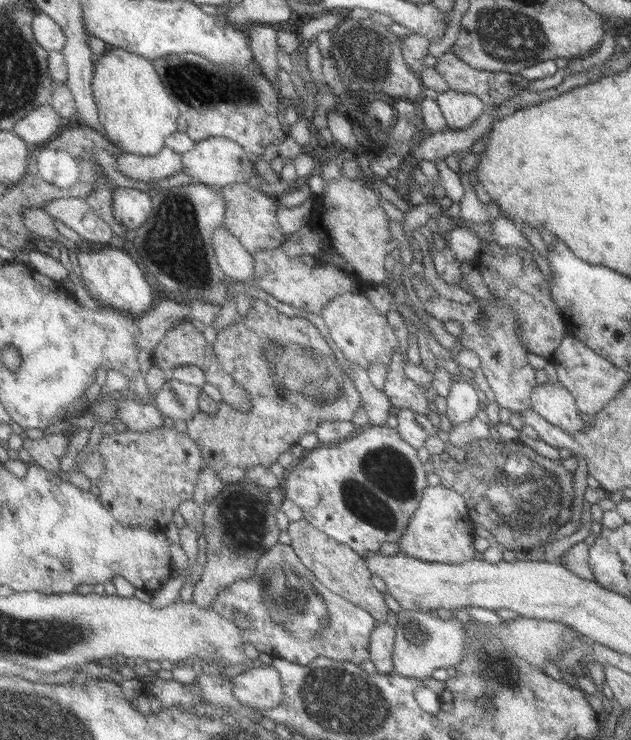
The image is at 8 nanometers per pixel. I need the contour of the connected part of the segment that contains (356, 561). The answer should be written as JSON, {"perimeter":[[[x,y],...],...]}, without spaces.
{"perimeter":[[[304,519],[297,522],[291,521],[287,532],[291,538],[290,545],[300,556],[301,562],[304,562],[305,566],[313,571],[313,574],[317,575],[317,578],[329,590],[333,590],[335,594],[349,598],[349,602],[369,610],[377,618],[377,624],[385,623],[388,609],[383,601],[383,593],[377,591],[377,588],[373,586],[373,580],[371,580],[373,574],[367,566],[364,556],[315,529]]]}

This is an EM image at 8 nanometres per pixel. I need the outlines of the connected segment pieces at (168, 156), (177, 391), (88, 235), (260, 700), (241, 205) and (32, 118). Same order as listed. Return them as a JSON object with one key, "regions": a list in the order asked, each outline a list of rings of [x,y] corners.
{"regions":[[[[167,146],[150,157],[122,152],[116,156],[116,168],[127,178],[155,184],[155,181],[172,177],[184,170],[183,155]]],[[[171,378],[157,393],[154,405],[174,422],[190,421],[201,412],[201,396],[204,396],[202,389]]],[[[84,198],[59,199],[45,204],[42,209],[49,212],[55,220],[60,220],[72,228],[84,241],[105,245],[116,243],[111,225],[105,222]]],[[[256,664],[232,679],[233,693],[241,704],[257,712],[277,708],[284,701],[284,684],[277,667]]],[[[235,183],[217,190],[225,196],[225,202],[228,203],[224,225],[249,253],[254,255],[262,251],[274,250],[283,244],[285,238],[278,220],[280,204],[277,198],[261,192],[257,186],[251,186],[251,183],[249,185]]],[[[47,103],[22,118],[12,132],[24,138],[33,148],[38,148],[54,140],[67,125],[65,119],[53,109],[53,105]]]]}

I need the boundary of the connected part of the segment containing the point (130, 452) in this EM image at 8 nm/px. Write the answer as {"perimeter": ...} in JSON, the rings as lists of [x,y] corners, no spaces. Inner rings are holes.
{"perimeter":[[[175,424],[170,428],[159,426],[149,432],[131,430],[103,434],[99,450],[105,461],[105,472],[95,483],[99,488],[99,498],[112,511],[113,516],[123,527],[144,527],[162,531],[173,522],[175,510],[185,501],[193,499],[197,481],[205,468],[204,452],[188,433],[181,434]]]}

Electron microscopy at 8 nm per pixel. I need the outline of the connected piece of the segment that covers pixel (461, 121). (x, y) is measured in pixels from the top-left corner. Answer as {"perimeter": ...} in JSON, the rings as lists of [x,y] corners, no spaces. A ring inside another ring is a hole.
{"perimeter":[[[447,89],[437,93],[435,100],[447,129],[467,128],[484,110],[484,104],[473,94],[461,94]]]}

